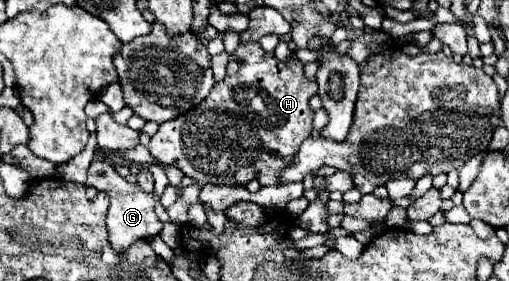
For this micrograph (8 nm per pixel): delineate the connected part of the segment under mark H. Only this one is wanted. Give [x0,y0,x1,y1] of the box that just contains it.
[149,43,317,185]

